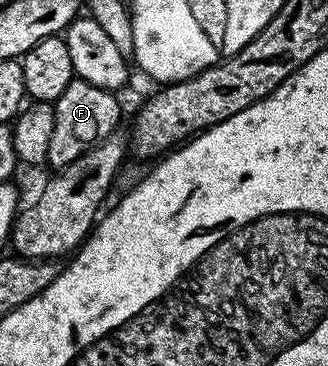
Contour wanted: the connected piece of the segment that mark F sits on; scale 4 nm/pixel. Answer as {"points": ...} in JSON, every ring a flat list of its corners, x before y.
{"points":[[74,78,63,90,63,94,53,104,55,130,51,130,51,146,47,148,47,164,53,170,65,168,75,158,87,154,106,140,111,133,118,131,121,120,121,104,108,88,91,86,91,82]]}

